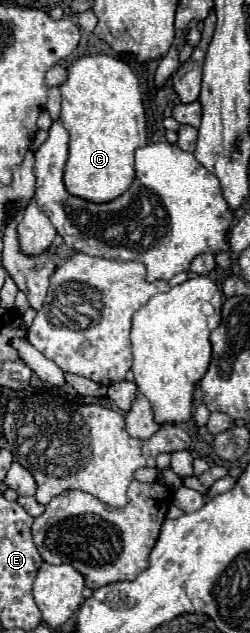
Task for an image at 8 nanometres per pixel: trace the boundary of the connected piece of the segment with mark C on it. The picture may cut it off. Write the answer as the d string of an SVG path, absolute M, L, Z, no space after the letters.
M106 54L82 56L68 72L68 80L60 86L60 120L70 134L64 184L72 196L104 204L130 188L134 182L134 150L148 144L140 82L128 64Z

